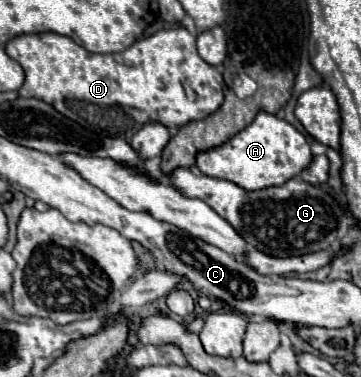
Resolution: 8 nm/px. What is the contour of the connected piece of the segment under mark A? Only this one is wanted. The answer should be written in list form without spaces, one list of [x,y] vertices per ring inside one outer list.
[[[260,111],[246,129],[236,133],[224,145],[200,153],[196,165],[208,177],[226,179],[246,191],[256,191],[286,183],[288,179],[308,169],[310,161],[312,151],[306,137],[300,131],[296,131],[288,121],[278,119],[276,115],[270,115],[266,111]]]

